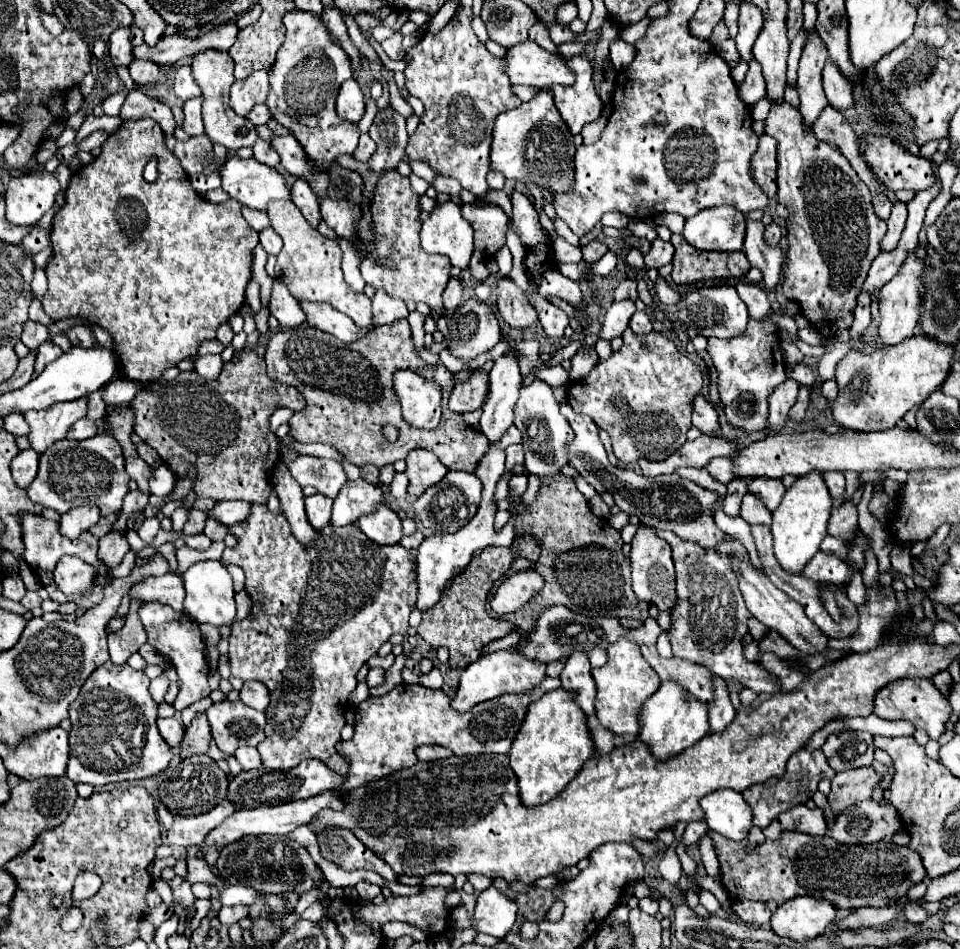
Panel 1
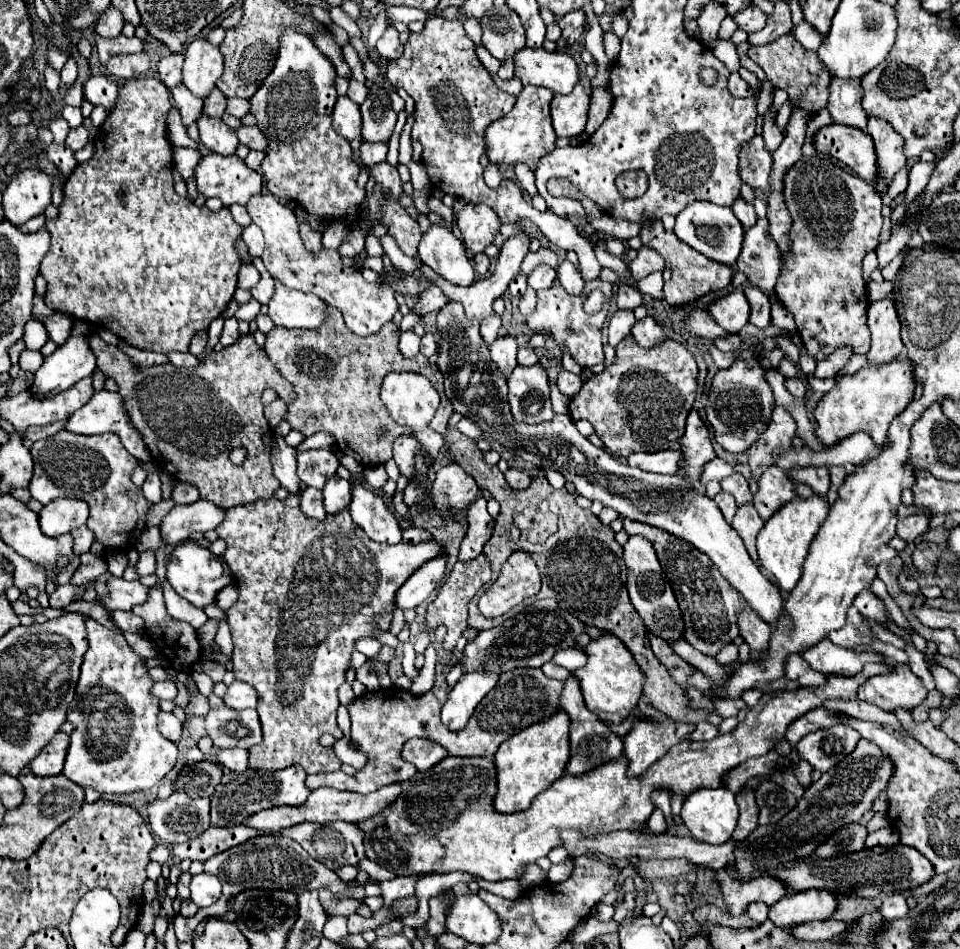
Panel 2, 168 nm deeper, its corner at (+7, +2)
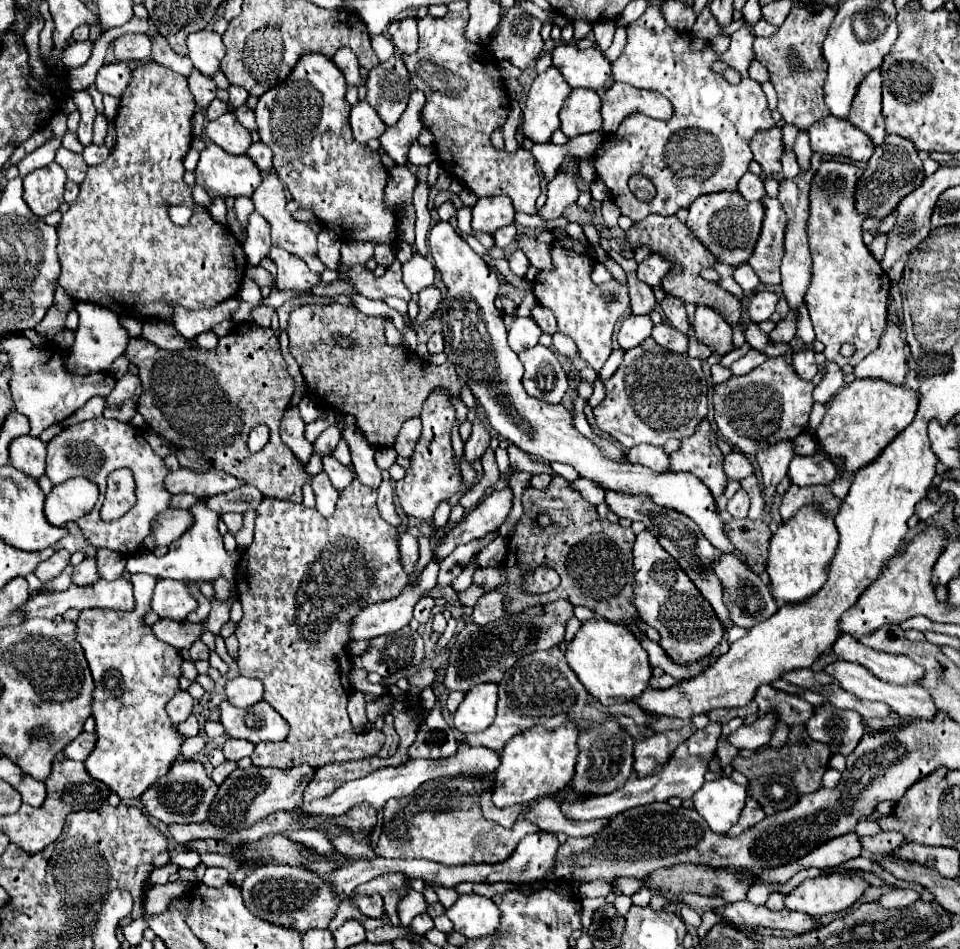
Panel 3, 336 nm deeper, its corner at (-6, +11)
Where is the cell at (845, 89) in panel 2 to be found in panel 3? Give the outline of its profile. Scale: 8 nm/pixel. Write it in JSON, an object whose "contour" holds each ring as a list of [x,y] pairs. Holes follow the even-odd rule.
{"contour":[[[872,70],[868,78],[860,84],[856,102],[852,102],[852,114],[848,116],[850,124],[862,130],[874,146],[882,146],[886,138],[884,118],[882,118],[882,76],[880,70]]]}

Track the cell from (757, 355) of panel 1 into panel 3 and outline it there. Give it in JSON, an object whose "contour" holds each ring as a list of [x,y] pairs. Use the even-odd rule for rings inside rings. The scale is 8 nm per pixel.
{"contour":[[[768,358],[762,366],[744,376],[714,386],[714,422],[724,440],[744,454],[756,456],[764,446],[774,446],[782,440],[794,440],[808,428],[812,410],[814,384],[802,380],[784,358]]]}

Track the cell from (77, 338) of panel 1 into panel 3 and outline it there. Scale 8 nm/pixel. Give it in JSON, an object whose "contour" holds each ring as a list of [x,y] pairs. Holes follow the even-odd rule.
{"contour":[[[254,322],[236,326],[238,328],[230,334],[218,338],[218,346],[212,350],[192,346],[172,352],[152,346],[142,338],[132,338],[126,356],[140,368],[138,376],[144,388],[136,410],[152,430],[162,434],[176,448],[200,450],[216,470],[242,478],[268,498],[302,502],[302,486],[310,476],[306,466],[280,440],[278,432],[282,414],[290,406],[296,388],[294,378],[288,374],[278,336],[272,328],[262,328]],[[194,400],[202,412],[196,412]],[[218,402],[226,404],[226,410],[212,414],[210,410],[214,404],[218,406]],[[256,424],[270,428],[270,440],[262,452],[252,454],[246,450],[246,438]]]}

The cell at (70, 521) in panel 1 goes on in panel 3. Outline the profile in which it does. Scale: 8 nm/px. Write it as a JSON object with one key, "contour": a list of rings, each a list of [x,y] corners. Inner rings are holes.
{"contour":[[[70,478],[46,494],[44,514],[52,526],[64,526],[86,516],[98,500],[98,486],[88,478]]]}

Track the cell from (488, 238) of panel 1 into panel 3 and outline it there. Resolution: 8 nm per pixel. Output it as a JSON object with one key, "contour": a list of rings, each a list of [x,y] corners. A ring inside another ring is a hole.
{"contour":[[[504,196],[480,198],[472,208],[472,228],[478,232],[494,234],[498,228],[514,222],[512,200]]]}

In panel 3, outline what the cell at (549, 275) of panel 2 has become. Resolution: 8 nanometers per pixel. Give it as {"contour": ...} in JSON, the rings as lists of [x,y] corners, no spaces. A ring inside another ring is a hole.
{"contour":[[[520,236],[518,238],[518,248],[526,254],[530,264],[536,266],[538,270],[548,270],[548,266],[552,266],[552,258],[548,254],[550,244],[538,242],[536,238],[530,238],[530,236]]]}

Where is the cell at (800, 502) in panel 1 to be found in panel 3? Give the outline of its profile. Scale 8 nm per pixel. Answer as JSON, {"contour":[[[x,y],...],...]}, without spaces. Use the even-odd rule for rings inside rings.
{"contour":[[[804,506],[792,520],[778,526],[770,540],[768,576],[770,592],[778,602],[800,604],[814,596],[828,580],[828,566],[836,554],[838,532],[834,520],[824,516],[816,506]]]}

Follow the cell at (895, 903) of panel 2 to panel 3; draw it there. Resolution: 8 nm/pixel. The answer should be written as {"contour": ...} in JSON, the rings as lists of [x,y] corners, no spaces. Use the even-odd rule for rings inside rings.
{"contour":[[[890,888],[888,892],[884,892],[878,902],[884,908],[904,908],[910,906],[912,902],[916,902],[920,898],[920,894],[916,890],[904,890],[904,888]]]}

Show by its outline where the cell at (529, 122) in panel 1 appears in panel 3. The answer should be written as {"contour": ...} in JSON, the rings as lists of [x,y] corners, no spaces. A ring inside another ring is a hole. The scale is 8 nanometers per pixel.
{"contour":[[[550,66],[546,72],[538,74],[526,98],[520,134],[530,138],[532,142],[550,142],[552,132],[560,128],[558,114],[570,92],[572,88],[568,86],[568,82],[564,82],[556,66]]]}

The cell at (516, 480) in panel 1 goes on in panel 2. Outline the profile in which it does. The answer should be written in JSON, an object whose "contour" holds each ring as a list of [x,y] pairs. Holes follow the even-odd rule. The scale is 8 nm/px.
{"contour":[[[509,469],[505,473],[505,479],[513,489],[527,489],[529,483],[531,483],[531,477],[527,473],[523,473],[523,471],[517,471],[517,469]]]}

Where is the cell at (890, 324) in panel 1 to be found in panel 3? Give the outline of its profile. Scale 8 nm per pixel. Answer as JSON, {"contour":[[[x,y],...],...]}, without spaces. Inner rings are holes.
{"contour":[[[888,324],[886,332],[880,338],[880,346],[868,354],[856,368],[856,378],[874,378],[888,384],[900,386],[906,376],[906,356],[904,356],[904,338],[900,328]]]}

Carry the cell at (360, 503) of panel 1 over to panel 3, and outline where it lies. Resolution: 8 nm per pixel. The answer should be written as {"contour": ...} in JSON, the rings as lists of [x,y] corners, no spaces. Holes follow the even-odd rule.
{"contour":[[[324,456],[322,466],[324,466],[324,472],[330,476],[330,482],[336,490],[344,490],[348,482],[352,482],[354,478],[354,472],[348,466],[340,464],[334,456]]]}

